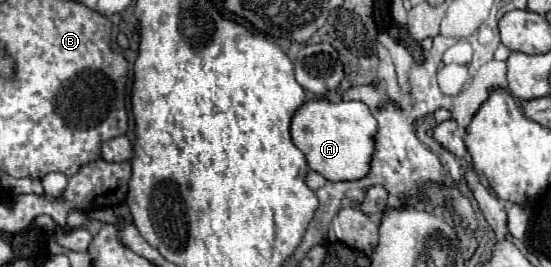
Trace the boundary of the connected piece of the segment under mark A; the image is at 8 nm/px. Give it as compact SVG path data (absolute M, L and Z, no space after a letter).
M312 99L296 109L290 123L292 141L306 155L308 167L322 173L328 181L354 181L370 171L376 129L378 123L362 101L332 103Z

